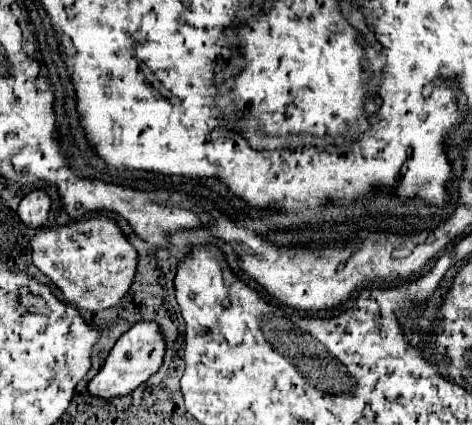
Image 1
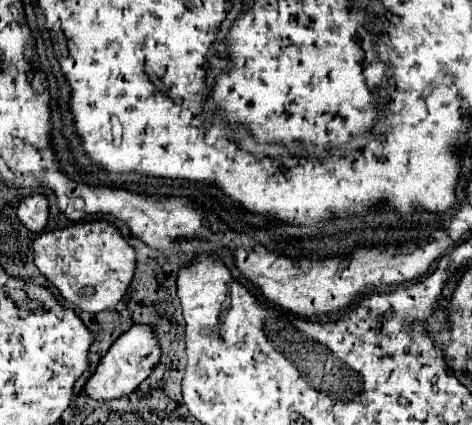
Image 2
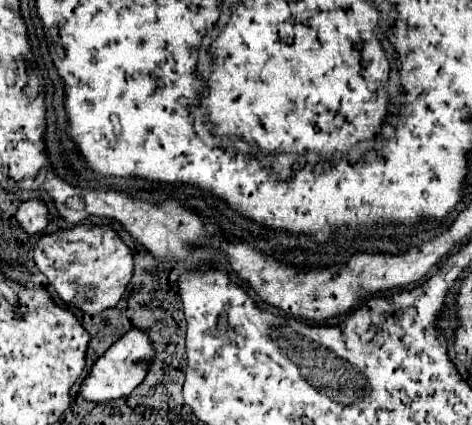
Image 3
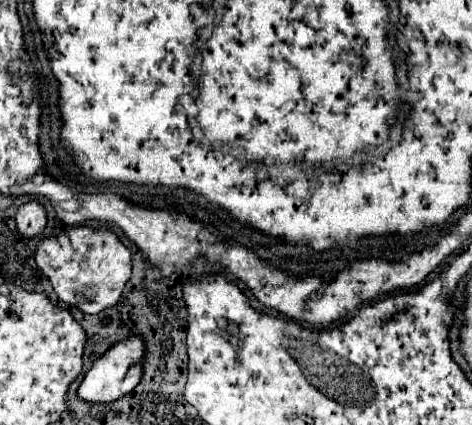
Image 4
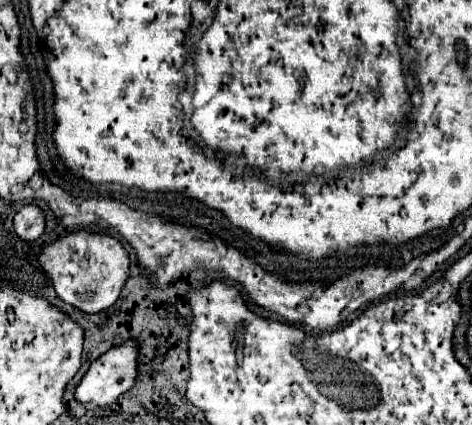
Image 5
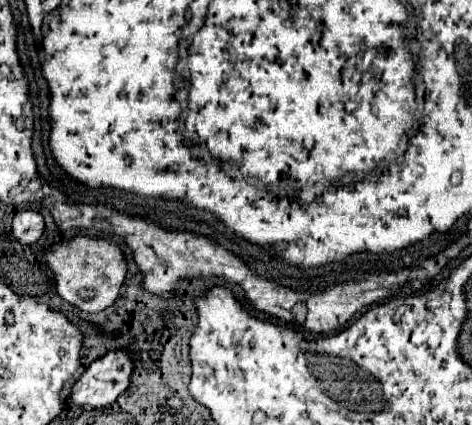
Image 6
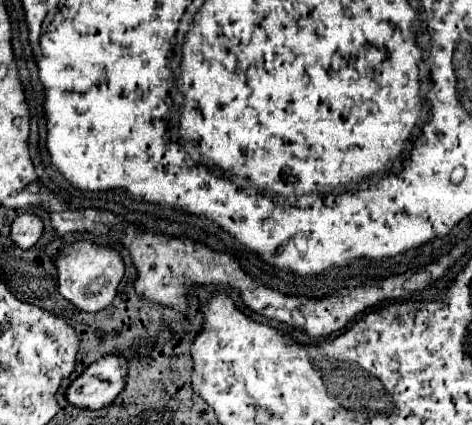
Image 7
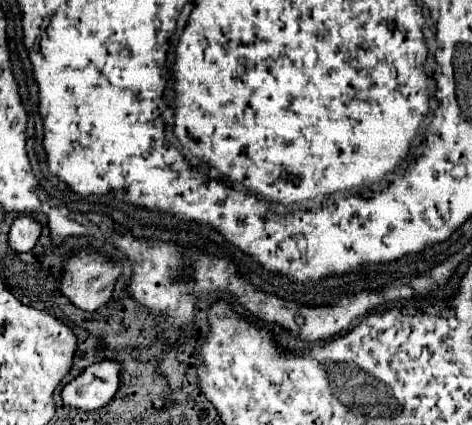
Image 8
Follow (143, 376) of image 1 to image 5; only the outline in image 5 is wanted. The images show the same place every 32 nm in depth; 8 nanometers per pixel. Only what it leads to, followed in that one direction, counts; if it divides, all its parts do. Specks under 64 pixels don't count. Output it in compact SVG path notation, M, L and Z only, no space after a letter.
M128 340L128 344L114 346L92 362L90 370L84 374L82 382L76 388L76 400L90 406L114 404L118 396L122 396L136 384L136 378L138 378L138 348L136 344L132 344L132 340Z

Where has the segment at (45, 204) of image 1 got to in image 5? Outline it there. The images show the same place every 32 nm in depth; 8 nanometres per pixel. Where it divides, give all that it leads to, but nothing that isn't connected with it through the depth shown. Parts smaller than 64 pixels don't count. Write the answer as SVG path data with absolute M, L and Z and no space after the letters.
M26 204L22 206L16 216L14 216L14 228L16 228L16 234L22 238L22 240L38 240L44 232L44 224L46 224L46 218L44 218L44 212L36 206L36 204Z

